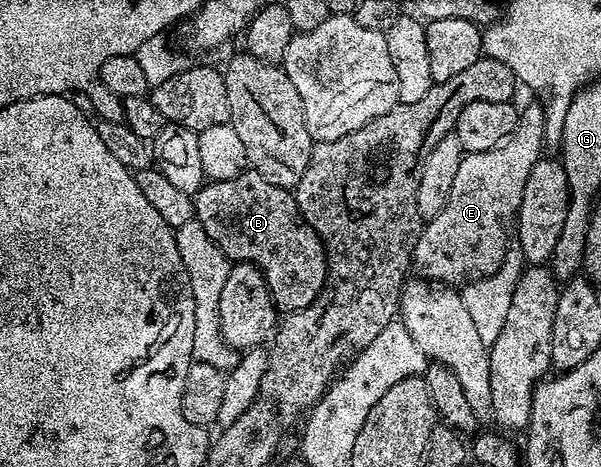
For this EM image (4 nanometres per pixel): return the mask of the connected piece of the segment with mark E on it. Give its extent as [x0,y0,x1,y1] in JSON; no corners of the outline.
[412,106,547,284]

